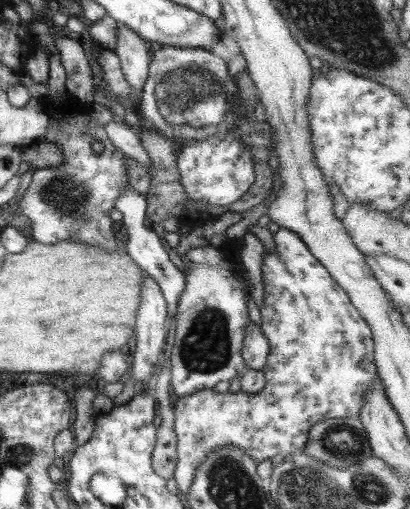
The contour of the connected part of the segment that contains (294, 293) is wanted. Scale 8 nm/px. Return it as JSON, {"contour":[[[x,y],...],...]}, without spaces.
{"contour":[[[273,228],[273,253],[261,255],[263,301],[259,307],[260,330],[268,341],[268,354],[262,367],[265,385],[254,394],[239,391],[218,393],[211,389],[178,397],[173,406],[174,432],[177,438],[177,465],[172,477],[181,493],[187,493],[195,468],[208,453],[232,445],[249,456],[255,464],[277,455],[284,459],[300,451],[307,441],[308,429],[318,421],[358,415],[364,395],[376,378],[372,354],[372,335],[343,291],[327,270],[310,255],[305,244],[293,231]]]}

